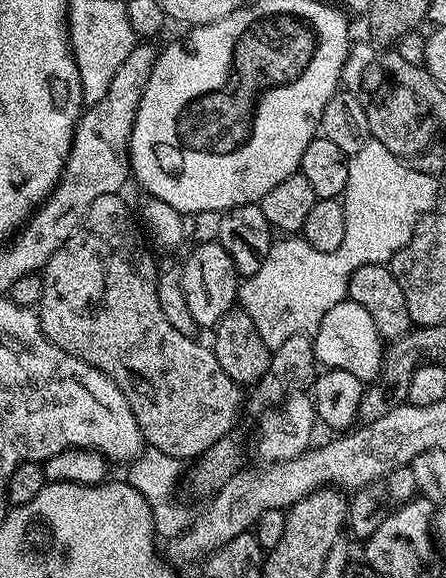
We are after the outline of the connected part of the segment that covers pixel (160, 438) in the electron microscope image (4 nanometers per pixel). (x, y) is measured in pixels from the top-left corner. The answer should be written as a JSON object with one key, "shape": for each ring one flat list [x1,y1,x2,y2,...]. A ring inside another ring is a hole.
{"shape":[[121,193,99,195,99,199,95,199,95,203,91,203,91,211,87,211,83,223,67,239,67,243,63,243,63,247,59,247,59,251,55,251,55,255,51,255,51,259,43,270,42,299,36,310,37,318,41,321,42,331,45,332,51,343,55,343,55,347,67,351,67,355,71,355,91,367,103,371,117,384,119,391,123,391,123,395,139,423,139,431,144,435,148,448,158,449,165,455,178,459,186,459,185,457,196,459,207,451,207,447,211,447,211,443,219,443,219,439,230,436,232,429,229,428,232,427,233,416,236,415,237,408,241,405,243,389,242,386,236,385,229,378,227,371,223,371,223,367,219,367,219,359,215,359,213,350,208,344,200,345,197,339,175,331,175,327,171,327,171,323,167,323,167,318,164,317,163,311,159,307,159,295,157,294,159,268,157,269,152,255,148,253,150,250,139,232,134,211,132,213,129,210,129,205,123,198]]}

